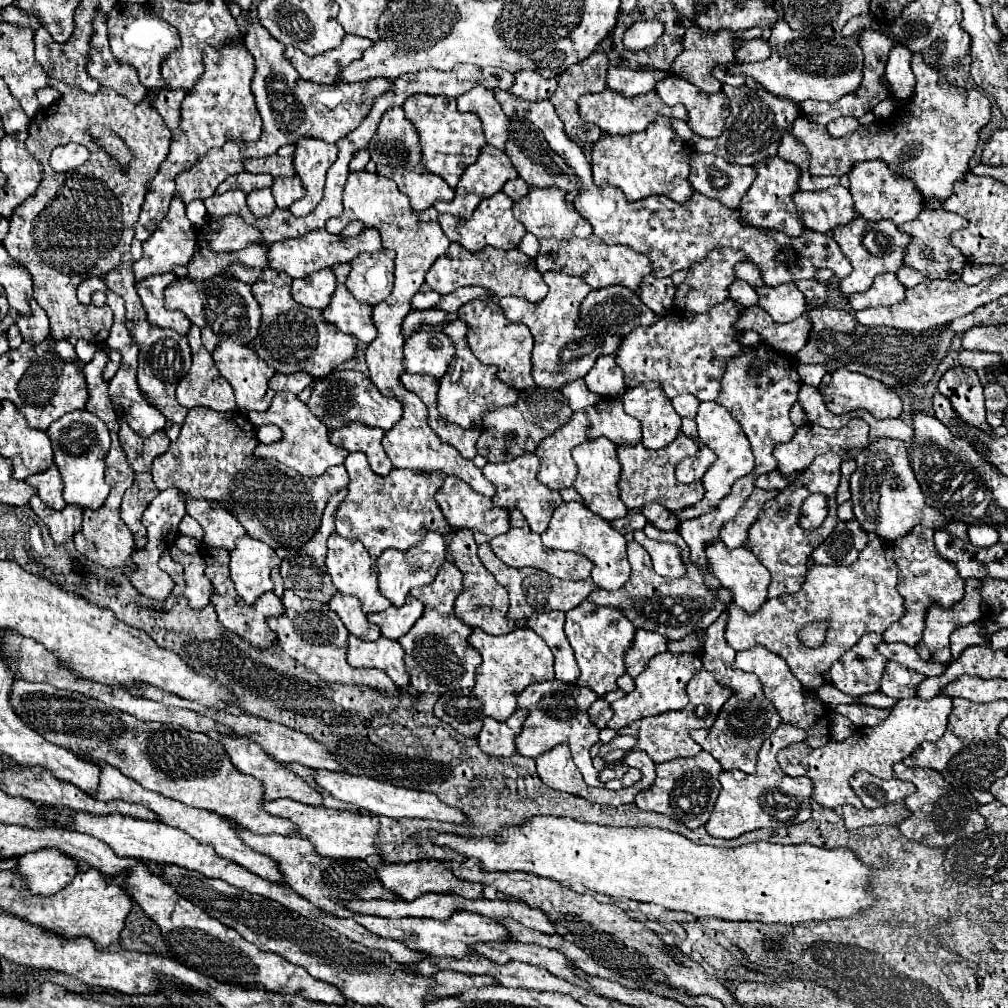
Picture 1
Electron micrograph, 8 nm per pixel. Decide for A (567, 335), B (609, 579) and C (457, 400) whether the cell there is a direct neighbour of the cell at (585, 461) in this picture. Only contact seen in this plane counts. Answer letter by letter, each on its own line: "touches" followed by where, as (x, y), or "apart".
A: apart
B: touches (596, 514)
C: apart

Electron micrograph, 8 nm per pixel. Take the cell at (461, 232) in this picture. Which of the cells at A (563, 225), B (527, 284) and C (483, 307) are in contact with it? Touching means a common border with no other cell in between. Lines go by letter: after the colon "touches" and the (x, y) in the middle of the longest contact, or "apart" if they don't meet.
A: touches (516, 218)
B: touches (484, 248)
C: apart

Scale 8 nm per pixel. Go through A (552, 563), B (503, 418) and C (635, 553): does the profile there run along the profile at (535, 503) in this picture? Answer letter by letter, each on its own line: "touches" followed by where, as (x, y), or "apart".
A: touches (525, 519)
B: touches (512, 459)
C: apart

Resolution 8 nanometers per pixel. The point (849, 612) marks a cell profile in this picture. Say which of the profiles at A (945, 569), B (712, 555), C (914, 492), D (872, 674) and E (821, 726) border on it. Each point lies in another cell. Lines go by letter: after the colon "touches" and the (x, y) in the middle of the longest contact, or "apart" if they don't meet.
A: touches (897, 590)
B: touches (745, 610)
C: touches (883, 538)
D: touches (848, 650)
E: touches (778, 656)

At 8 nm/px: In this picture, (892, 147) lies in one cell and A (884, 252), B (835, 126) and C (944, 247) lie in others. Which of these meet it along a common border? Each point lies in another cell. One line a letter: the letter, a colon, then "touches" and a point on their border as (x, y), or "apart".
A: apart
B: touches (840, 136)
C: touches (931, 201)

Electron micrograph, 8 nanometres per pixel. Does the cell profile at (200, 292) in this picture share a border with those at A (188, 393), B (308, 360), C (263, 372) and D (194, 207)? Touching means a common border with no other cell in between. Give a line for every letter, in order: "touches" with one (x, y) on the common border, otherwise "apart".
A: touches (201, 338)
B: touches (260, 313)
C: touches (231, 337)
D: apart

